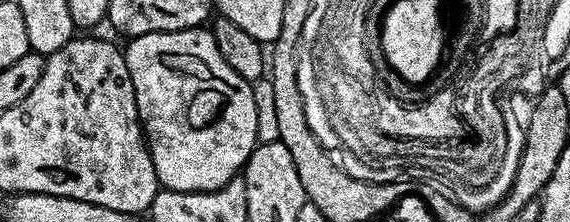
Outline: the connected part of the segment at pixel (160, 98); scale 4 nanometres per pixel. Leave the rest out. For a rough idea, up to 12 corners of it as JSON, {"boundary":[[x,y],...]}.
{"boundary":[[206,27],[126,45],[163,188],[212,192],[259,136]]}

